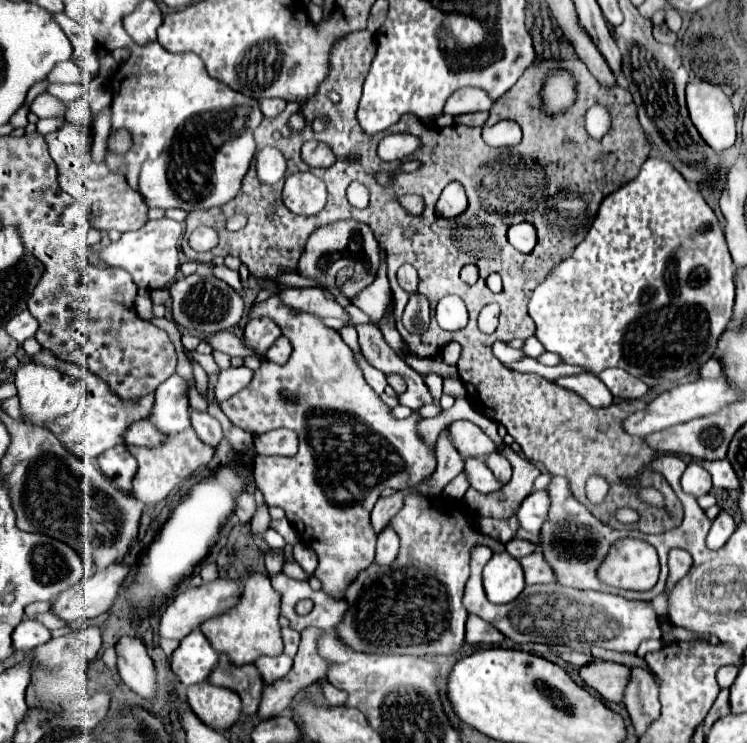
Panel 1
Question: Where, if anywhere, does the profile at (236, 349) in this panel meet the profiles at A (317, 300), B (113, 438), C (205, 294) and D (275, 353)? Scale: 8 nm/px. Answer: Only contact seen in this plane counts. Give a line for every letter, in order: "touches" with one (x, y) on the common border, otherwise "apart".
A: apart
B: apart
C: touches (217, 332)
D: apart

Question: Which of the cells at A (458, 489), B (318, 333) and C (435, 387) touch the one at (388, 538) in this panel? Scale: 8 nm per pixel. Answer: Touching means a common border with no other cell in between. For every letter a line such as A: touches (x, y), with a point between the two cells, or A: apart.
A: apart
B: touches (374, 548)
C: apart

